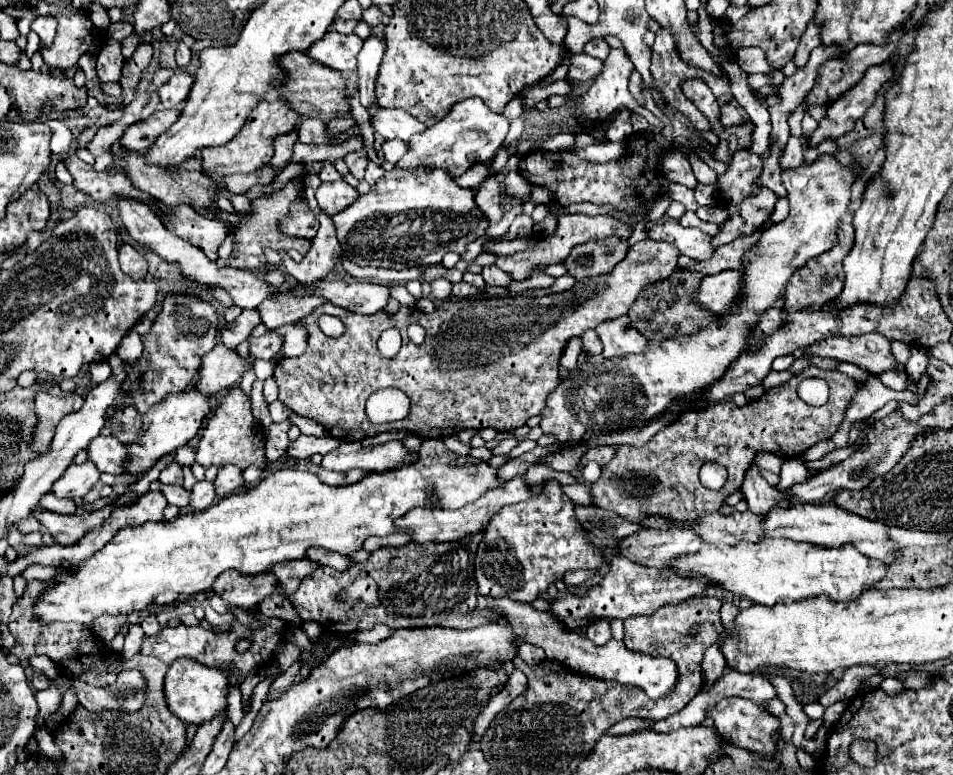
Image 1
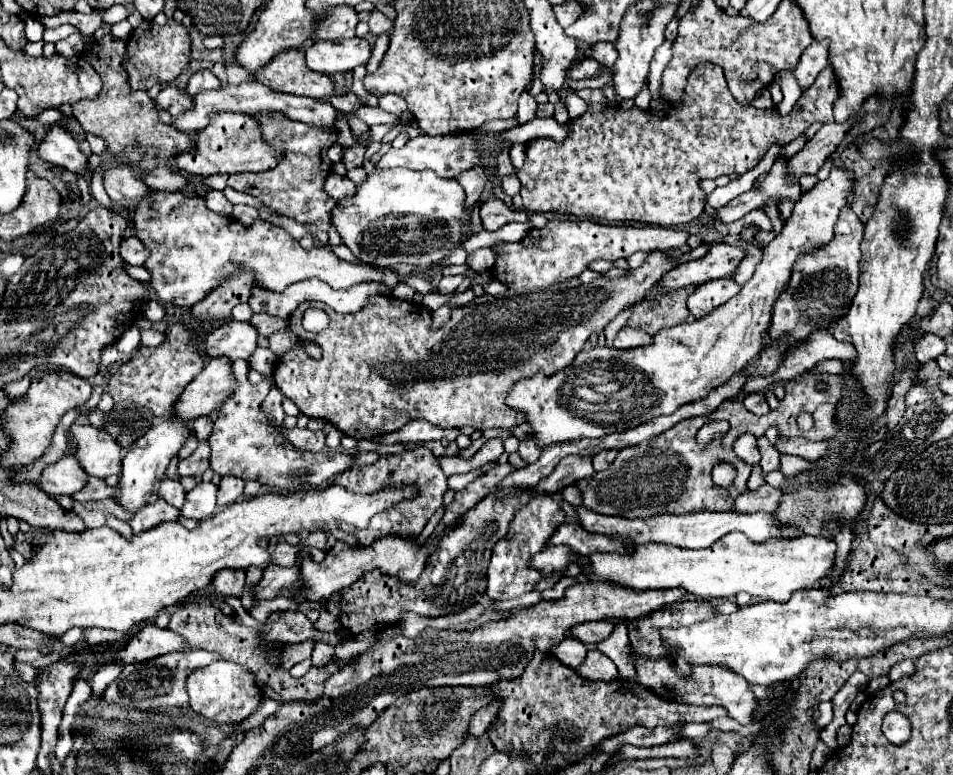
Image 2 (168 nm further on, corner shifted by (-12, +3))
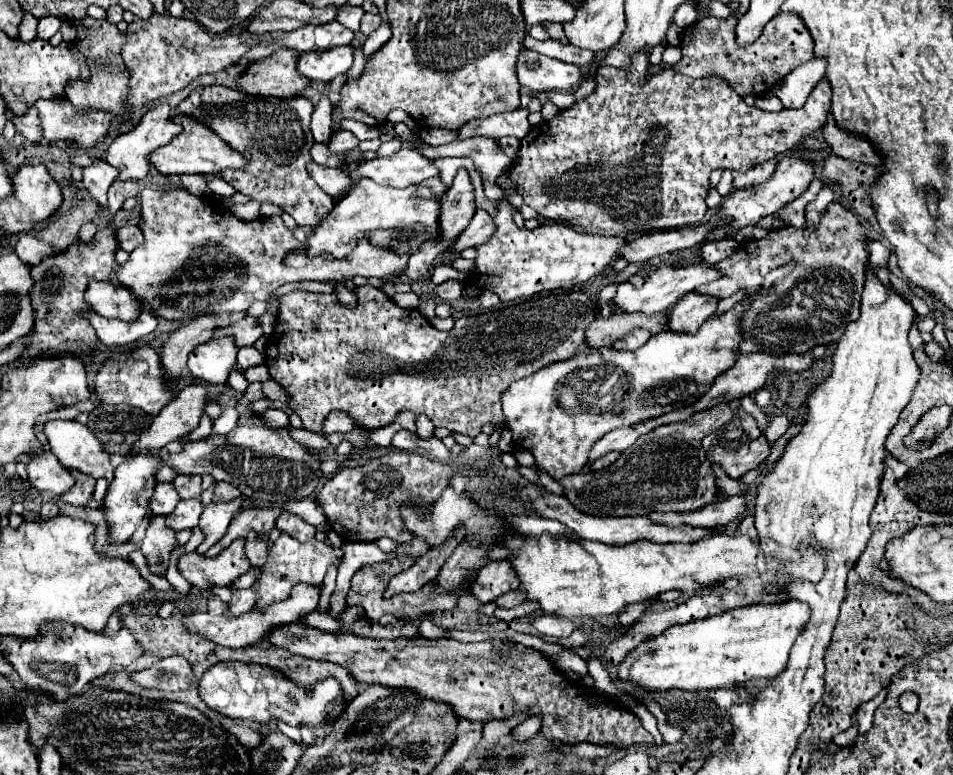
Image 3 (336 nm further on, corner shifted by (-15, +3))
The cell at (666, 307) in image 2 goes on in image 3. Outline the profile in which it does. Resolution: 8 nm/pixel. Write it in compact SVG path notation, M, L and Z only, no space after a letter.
M622 313L612 315L610 319L598 317L588 329L586 329L586 345L590 347L606 347L612 345L616 339L622 339L632 329L646 329L650 335L658 335L668 327L668 313L658 315L644 315L644 313Z

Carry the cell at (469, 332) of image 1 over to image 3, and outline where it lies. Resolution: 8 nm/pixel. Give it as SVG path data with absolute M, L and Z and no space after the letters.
M362 285L358 291L360 291L360 307L356 307L356 311L344 311L344 307L340 307L336 303L336 295L332 295L332 293L292 291L292 293L280 297L280 315L276 317L274 333L270 335L270 343L268 343L268 349L266 349L266 363L268 363L272 379L276 383L280 383L288 391L288 395L292 399L290 407L300 415L300 419L302 419L302 423L304 423L304 427L308 431L320 433L322 431L322 421L332 409L344 411L354 421L354 425L370 429L370 431L394 423L394 419L402 411L412 411L414 415L424 413L436 427L446 427L446 429L452 429L456 433L476 437L484 425L488 425L488 423L502 425L504 423L500 397L510 387L512 381L518 381L518 379L522 379L526 375L532 375L534 371L538 371L540 367L546 367L548 363L554 363L556 359L560 359L560 361L570 359L578 351L578 347L584 345L584 331L596 319L596 311L598 311L596 297L592 293L588 293L588 291L570 291L570 293L562 293L562 295L552 295L550 293L546 297L536 297L536 299L522 301L522 303L516 303L516 305L508 305L508 307L502 307L502 309L486 311L486 313L480 313L480 315L464 315L464 317L456 319L456 325L448 333L446 341L442 345L438 345L438 343L422 343L422 313L418 309L402 309L402 307L398 307L388 295L384 295L380 289L376 289L372 285Z

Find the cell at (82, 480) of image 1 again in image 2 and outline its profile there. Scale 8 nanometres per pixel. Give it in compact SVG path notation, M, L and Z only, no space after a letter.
M63 457L61 461L51 463L43 469L39 477L39 487L51 497L73 495L81 491L87 477L89 475L83 471L75 457Z

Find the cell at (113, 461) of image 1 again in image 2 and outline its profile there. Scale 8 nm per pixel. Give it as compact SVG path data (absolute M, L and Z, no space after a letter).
M71 425L67 439L75 447L75 459L93 477L109 477L121 473L121 445L105 431L91 425Z

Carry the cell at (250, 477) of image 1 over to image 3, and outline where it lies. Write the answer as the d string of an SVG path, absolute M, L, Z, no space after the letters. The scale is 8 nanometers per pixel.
M240 495L240 497L236 497L234 501L228 501L228 503L212 501L202 511L198 527L204 531L204 541L196 547L196 553L206 553L214 543L218 543L226 535L228 525L234 519L234 515L240 513L240 509L244 505L244 499L246 497Z

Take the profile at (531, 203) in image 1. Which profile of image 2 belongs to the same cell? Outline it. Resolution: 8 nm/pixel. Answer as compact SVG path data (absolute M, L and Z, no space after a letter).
M489 199L481 205L481 223L485 231L497 231L499 227L503 227L505 223L511 221L527 221L529 213L525 209L513 209L507 207L503 201L499 199Z

